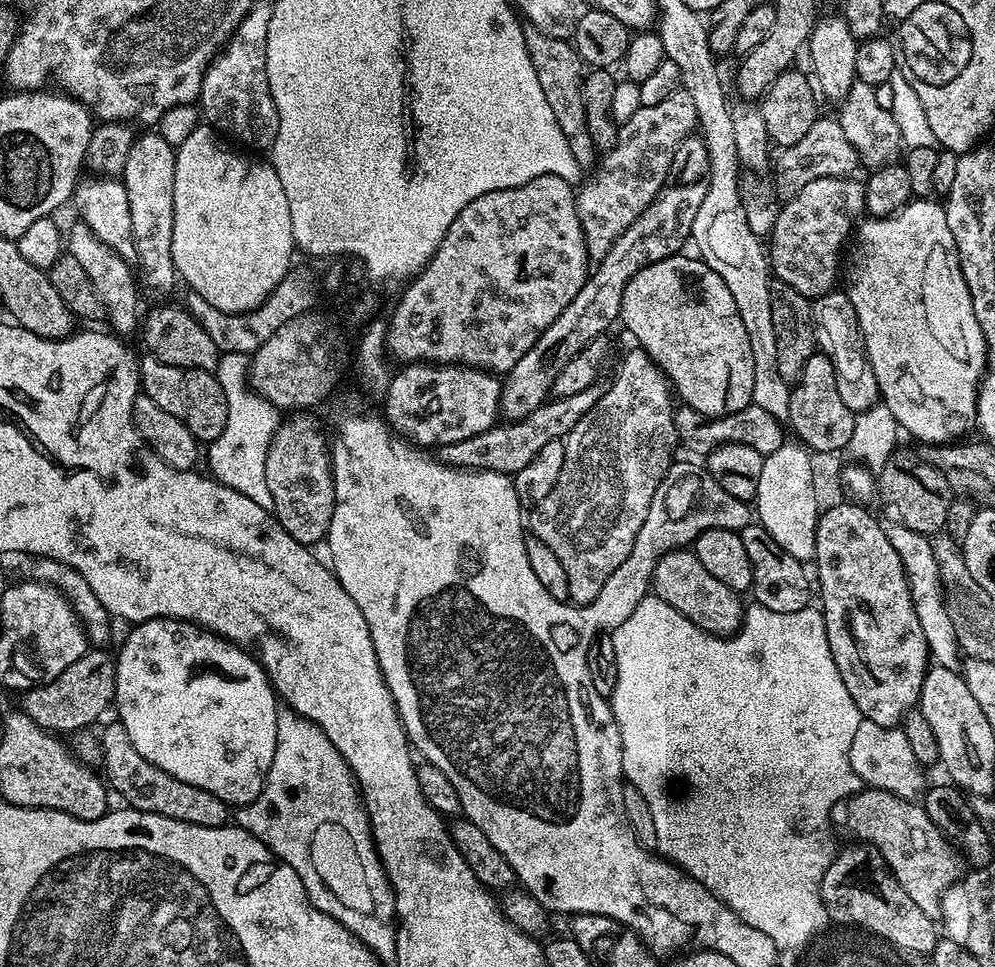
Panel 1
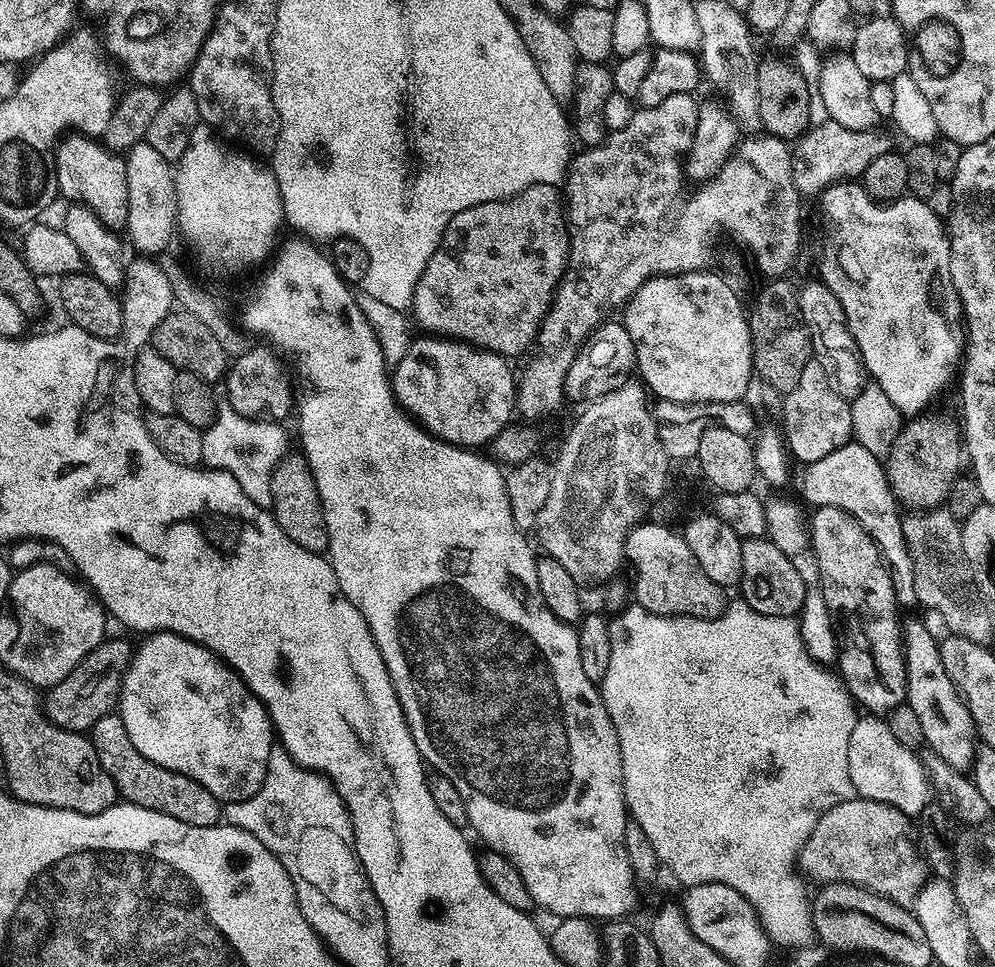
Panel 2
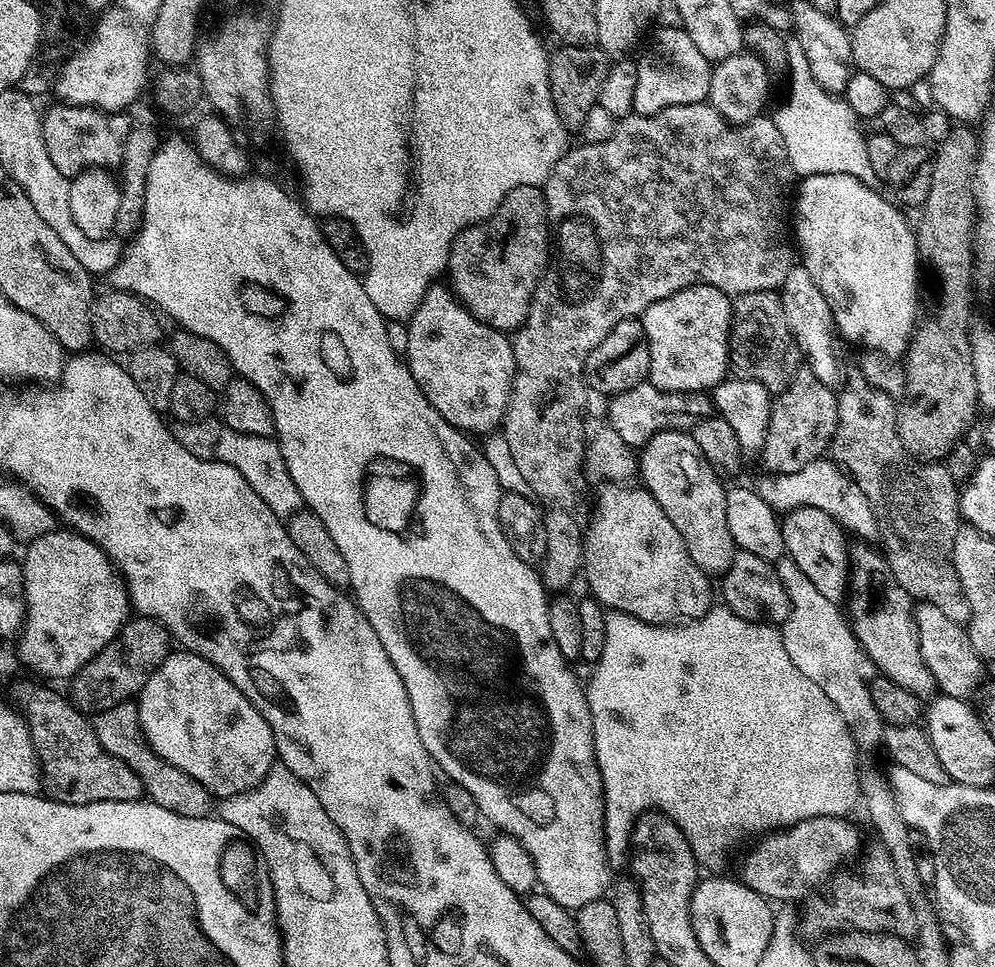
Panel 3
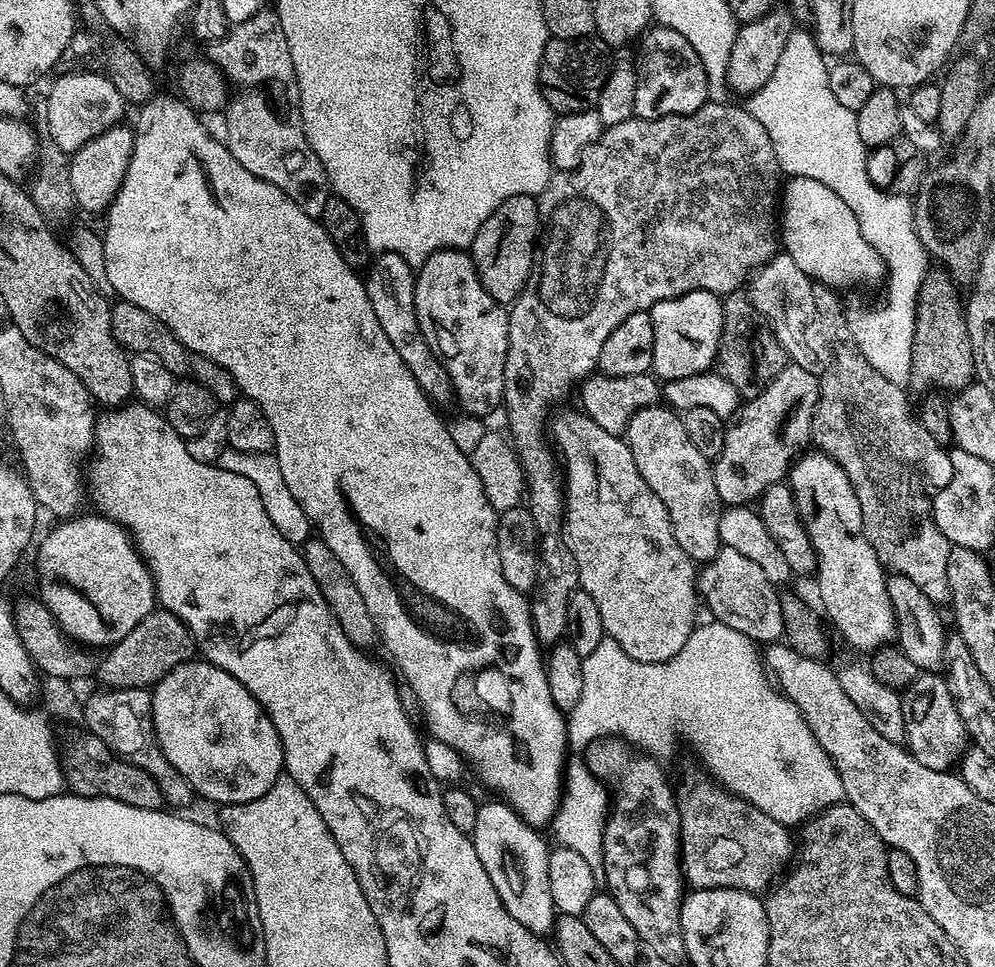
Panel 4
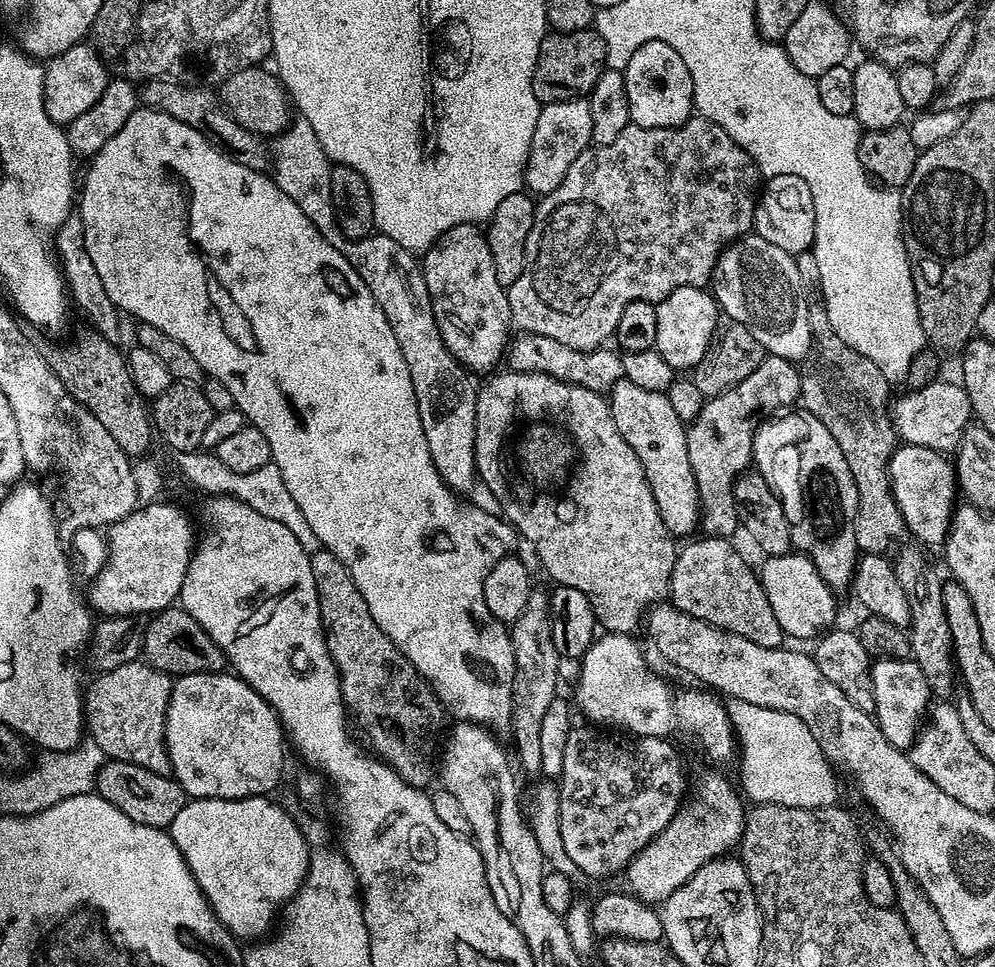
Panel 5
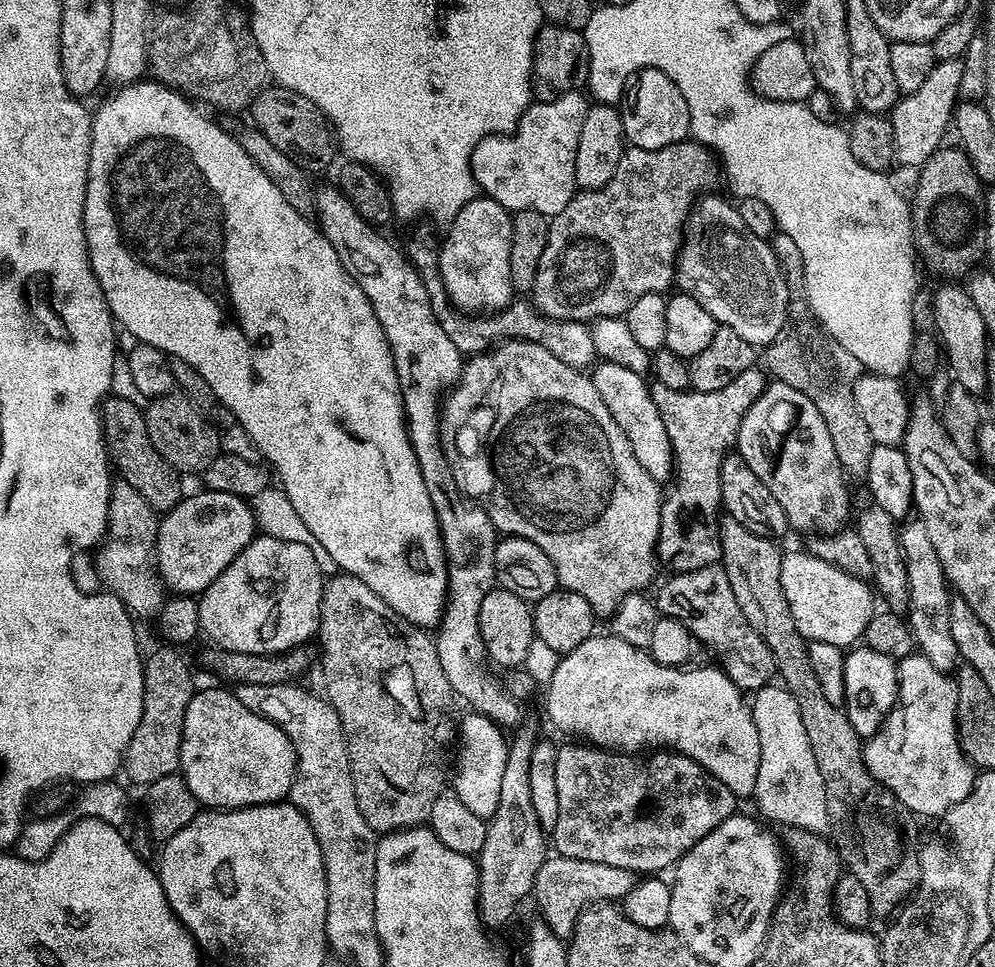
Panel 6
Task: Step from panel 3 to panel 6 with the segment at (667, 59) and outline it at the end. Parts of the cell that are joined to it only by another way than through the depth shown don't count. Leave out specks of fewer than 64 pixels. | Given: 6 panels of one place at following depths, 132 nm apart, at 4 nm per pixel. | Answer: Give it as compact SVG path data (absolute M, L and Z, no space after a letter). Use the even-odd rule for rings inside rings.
M641 68L635 73L631 88L628 101L622 104L624 135L631 147L658 150L689 139L692 119L686 98L682 98L682 90L678 90L678 86L666 73L657 68Z

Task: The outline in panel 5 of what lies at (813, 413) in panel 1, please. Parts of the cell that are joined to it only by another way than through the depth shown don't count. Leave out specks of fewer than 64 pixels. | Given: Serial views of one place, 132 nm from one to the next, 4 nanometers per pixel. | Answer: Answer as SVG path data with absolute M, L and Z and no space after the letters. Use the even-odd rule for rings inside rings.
M769 355L758 366L758 370L750 374L750 378L738 382L735 387L742 391L738 394L733 390L721 392L712 398L711 407L704 405L708 410L701 410L704 428L687 432L690 466L694 470L694 482L698 482L702 528L716 538L731 537L731 532L738 528L738 505L732 490L736 477L749 471L754 460L754 434L747 430L749 412L756 407L759 409L769 405L778 410L795 405L792 403L800 400L800 373L793 361ZM708 420L716 420L716 424L708 424Z

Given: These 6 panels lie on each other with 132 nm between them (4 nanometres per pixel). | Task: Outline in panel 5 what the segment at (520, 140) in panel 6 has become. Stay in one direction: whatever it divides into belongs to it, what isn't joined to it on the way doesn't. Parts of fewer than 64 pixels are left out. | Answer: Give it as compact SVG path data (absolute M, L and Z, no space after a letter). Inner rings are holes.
M564 98L560 102L552 102L537 111L534 138L525 164L525 185L537 195L548 195L562 182L569 172L574 158L591 145L593 134L593 118L587 99Z

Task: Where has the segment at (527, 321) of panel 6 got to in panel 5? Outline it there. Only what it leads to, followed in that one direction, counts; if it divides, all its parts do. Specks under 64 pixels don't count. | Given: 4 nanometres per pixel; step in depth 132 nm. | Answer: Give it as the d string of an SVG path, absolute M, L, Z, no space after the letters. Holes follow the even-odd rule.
M521 333L509 343L506 354L507 367L514 372L541 371L556 380L564 380L570 384L582 385L584 389L594 390L601 394L611 391L613 385L623 377L623 359L616 356L607 347L592 349L588 352L578 351L576 348L566 346L565 343L556 342L544 335L530 335Z

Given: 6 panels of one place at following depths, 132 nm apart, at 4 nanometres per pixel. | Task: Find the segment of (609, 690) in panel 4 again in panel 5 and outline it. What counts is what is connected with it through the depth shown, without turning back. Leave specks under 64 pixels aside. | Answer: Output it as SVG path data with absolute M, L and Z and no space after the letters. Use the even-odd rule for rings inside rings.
M736 700L730 708L732 727L738 741L738 760L740 756L739 783L748 780L748 786L742 790L749 801L756 804L782 804L791 808L821 808L823 804L836 804L836 780L834 769L822 754L814 734L808 736L810 730L804 732L796 719L788 720L788 712L775 712L772 708L763 708L757 704L747 704L744 700Z

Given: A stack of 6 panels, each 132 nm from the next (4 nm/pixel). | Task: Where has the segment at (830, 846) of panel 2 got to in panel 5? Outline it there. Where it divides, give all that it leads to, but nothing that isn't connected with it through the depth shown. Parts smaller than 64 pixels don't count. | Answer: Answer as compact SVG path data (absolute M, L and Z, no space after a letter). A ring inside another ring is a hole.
M700 772L693 780L691 777L686 799L676 809L672 821L626 865L627 887L639 899L663 902L703 864L723 857L727 848L735 849L739 845L744 833L746 804L733 784L720 772Z

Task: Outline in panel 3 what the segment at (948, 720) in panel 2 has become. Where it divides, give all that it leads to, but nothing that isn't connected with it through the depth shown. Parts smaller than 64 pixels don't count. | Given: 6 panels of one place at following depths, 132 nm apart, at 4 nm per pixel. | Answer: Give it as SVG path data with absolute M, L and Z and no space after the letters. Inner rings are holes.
M864 542L853 543L850 548L850 595L846 604L853 608L850 623L852 632L856 635L856 643L863 655L865 652L872 659L875 671L890 678L890 682L898 682L898 686L910 690L910 694L921 698L931 697L937 687L934 674L926 670L922 662L922 652L918 650L918 634L912 617L912 596L893 582L892 571L883 555ZM864 584L884 584L877 590L872 608L864 608Z

